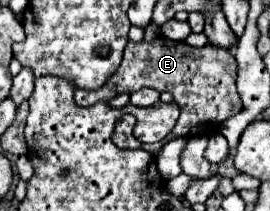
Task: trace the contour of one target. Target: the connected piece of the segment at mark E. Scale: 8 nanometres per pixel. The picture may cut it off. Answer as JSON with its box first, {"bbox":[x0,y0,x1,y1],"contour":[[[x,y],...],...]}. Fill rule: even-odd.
{"bbox":[74,36,242,142],"contour":[[[164,36],[154,38],[152,42],[128,42],[124,50],[124,60],[118,68],[118,72],[112,76],[112,82],[108,80],[100,90],[86,92],[86,90],[76,90],[74,100],[78,106],[82,104],[96,104],[96,102],[108,102],[108,90],[112,88],[114,92],[120,92],[118,88],[124,90],[124,86],[134,86],[126,90],[140,90],[144,86],[154,86],[156,90],[166,90],[174,96],[174,102],[180,106],[180,118],[172,132],[162,140],[168,142],[178,136],[202,136],[216,132],[228,118],[236,116],[242,110],[242,100],[236,92],[236,72],[238,72],[238,62],[236,58],[224,50],[224,48],[214,48],[210,44],[202,48],[188,46],[186,42],[176,42],[176,40],[166,40]],[[116,80],[138,80],[136,84],[124,84]]]}

